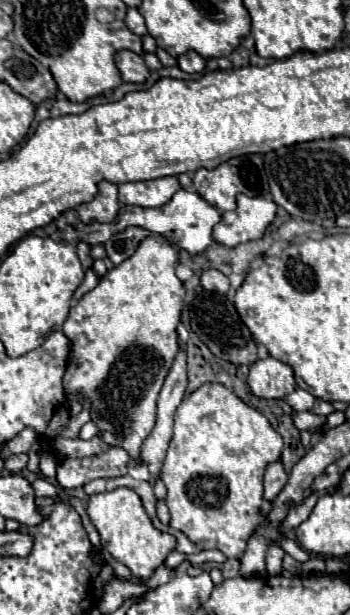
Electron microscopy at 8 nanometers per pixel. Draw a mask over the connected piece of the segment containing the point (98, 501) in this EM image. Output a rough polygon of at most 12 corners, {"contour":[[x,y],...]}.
{"contour":[[128,487],[92,495],[102,547],[140,579],[176,537],[152,525]]}

